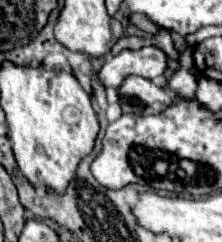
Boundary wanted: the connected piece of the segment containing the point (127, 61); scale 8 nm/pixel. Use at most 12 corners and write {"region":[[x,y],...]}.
{"region":[[158,47],[106,57],[104,87],[118,89],[128,75],[154,79],[166,69]]}

